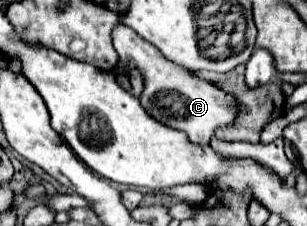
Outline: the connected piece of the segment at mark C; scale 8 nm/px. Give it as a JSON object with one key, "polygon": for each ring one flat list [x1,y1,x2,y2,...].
{"polygon":[[121,25,113,31,115,51,119,55,119,63,115,67,115,73,127,73,131,69,137,69,143,75,143,91,139,95,141,107,159,123,183,131,191,143,207,145,213,137,213,133,221,127,231,127,239,115,239,103,235,103,235,95,221,91,217,85,197,79,195,73,187,71,185,67,177,63,169,63,169,59,163,59,161,51,141,39,131,27]]}

